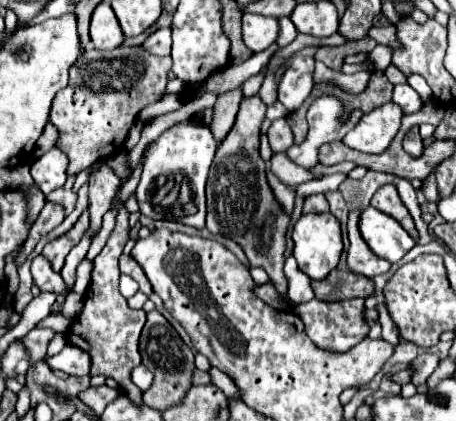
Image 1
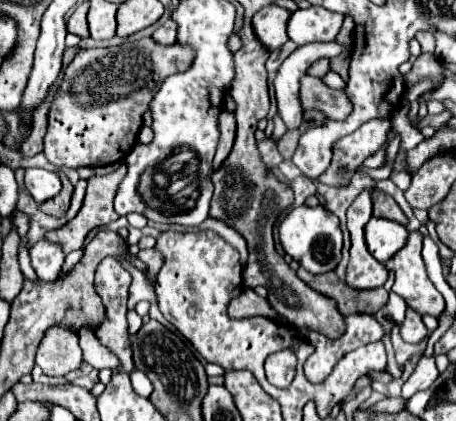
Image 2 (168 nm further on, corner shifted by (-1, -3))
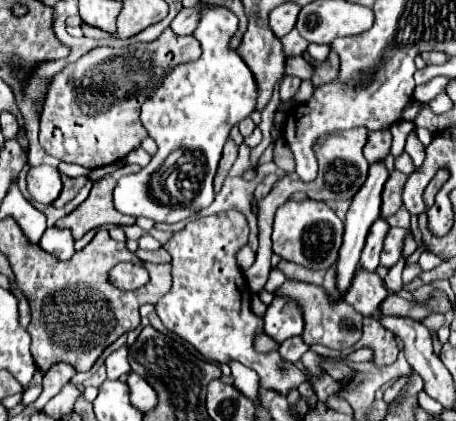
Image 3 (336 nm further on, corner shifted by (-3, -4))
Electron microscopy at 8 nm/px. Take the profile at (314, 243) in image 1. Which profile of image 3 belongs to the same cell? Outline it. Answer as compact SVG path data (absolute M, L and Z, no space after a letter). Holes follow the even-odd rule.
M289 201L275 213L273 223L273 253L285 261L293 261L307 269L327 271L335 259L339 259L339 247L343 241L343 221L323 201Z

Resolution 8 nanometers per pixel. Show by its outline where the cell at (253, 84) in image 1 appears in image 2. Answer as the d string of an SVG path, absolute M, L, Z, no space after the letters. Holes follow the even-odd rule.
M269 4L253 16L255 34L263 42L263 46L267 46L267 50L275 50L289 40L287 36L289 16L291 12L277 4Z

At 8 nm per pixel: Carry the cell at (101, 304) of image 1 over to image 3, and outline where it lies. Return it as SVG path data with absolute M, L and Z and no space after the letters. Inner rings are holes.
M119 263L109 271L109 283L113 287L119 287L121 291L133 291L137 287L143 287L147 281L149 281L149 273L143 265Z

